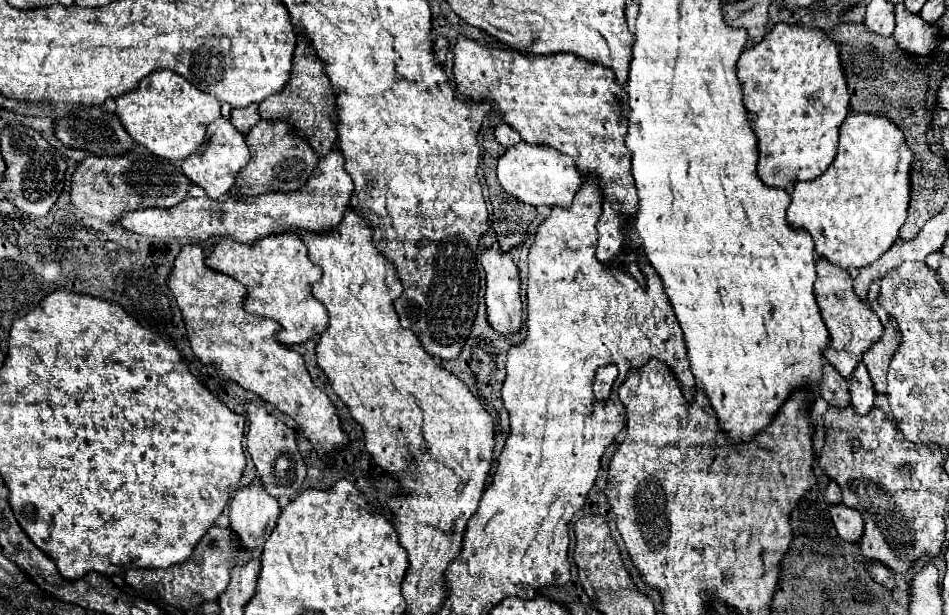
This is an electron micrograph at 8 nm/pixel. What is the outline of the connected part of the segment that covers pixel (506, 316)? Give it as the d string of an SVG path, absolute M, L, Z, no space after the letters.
M488 246L482 250L482 266L486 270L486 306L488 322L494 330L508 334L518 332L522 322L522 302L520 302L520 270L512 258L512 252L502 252L498 246Z

